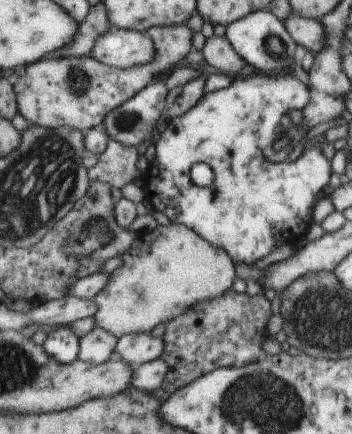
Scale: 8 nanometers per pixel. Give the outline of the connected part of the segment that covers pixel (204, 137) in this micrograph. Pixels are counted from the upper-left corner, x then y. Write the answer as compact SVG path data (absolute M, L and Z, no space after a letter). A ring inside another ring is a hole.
M256 73L234 77L227 88L205 93L189 111L177 118L167 119L167 128L155 143L155 160L143 177L143 192L151 211L168 223L178 223L191 228L211 246L223 248L230 254L231 260L239 264L255 264L275 248L285 244L291 244L296 250L296 244L305 238L309 228L309 210L321 188L329 184L331 164L319 150L322 144L301 150L301 156L295 162L271 164L269 160L259 156L259 128L263 114L275 114L279 124L281 116L289 112L289 106L293 110L303 110L308 103L309 90L293 73ZM197 163L208 164L213 170L215 180L211 186L199 188L192 182L190 170Z

